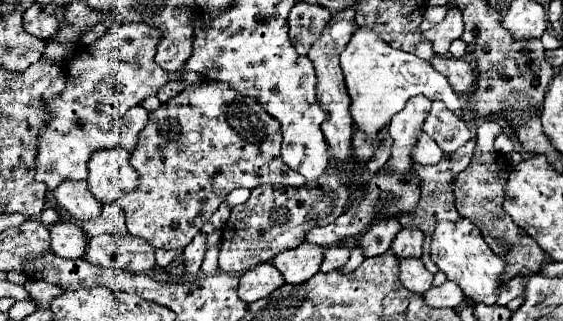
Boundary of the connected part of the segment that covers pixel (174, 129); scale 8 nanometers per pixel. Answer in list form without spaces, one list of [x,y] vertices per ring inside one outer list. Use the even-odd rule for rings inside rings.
[[[218,81],[188,85],[182,93],[150,113],[148,125],[142,129],[138,145],[132,151],[132,167],[140,175],[140,187],[134,193],[120,197],[128,231],[150,241],[154,247],[186,247],[194,239],[194,235],[200,233],[200,227],[212,217],[212,213],[220,207],[220,203],[232,189],[254,189],[266,183],[290,187],[304,185],[306,179],[300,173],[294,173],[282,161],[280,143],[282,133],[278,121],[270,117],[260,105],[256,105],[256,99],[240,95],[226,83]]]

